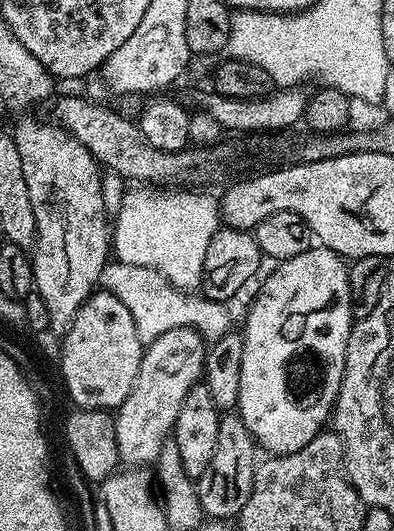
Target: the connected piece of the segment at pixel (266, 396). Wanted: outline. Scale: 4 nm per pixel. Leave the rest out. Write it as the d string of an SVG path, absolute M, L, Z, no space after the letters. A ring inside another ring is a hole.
M316 244L312 249L302 252L302 256L294 256L290 260L279 263L275 267L277 270L269 276L264 282L264 287L256 294L256 299L252 302L252 307L248 310L248 319L244 322L242 333L244 336L244 348L242 350L242 384L238 392L238 400L236 401L236 410L240 419L246 424L246 428L252 433L252 439L256 441L257 447L261 451L267 452L272 456L281 454L289 454L290 452L298 452L298 448L302 448L306 444L310 444L310 440L314 440L314 436L321 433L325 429L324 421L329 421L330 415L333 413L336 397L340 391L342 384L342 376L344 375L344 365L346 364L346 348L350 340L350 332L354 325L354 311L352 308L352 297L350 296L350 280L348 279L348 266L345 259L336 254L333 250L327 250L326 247Z

